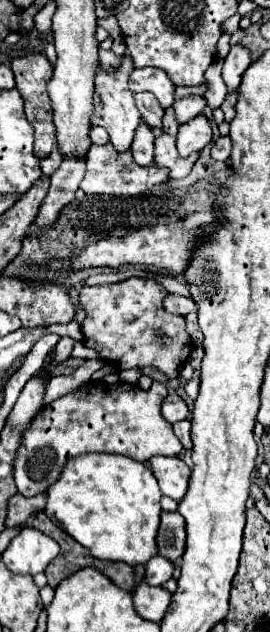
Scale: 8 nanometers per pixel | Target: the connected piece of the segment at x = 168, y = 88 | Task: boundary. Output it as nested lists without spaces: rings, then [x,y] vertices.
[[[140,68],[130,74],[130,90],[132,92],[152,92],[162,108],[168,108],[174,102],[174,82],[160,68]]]

